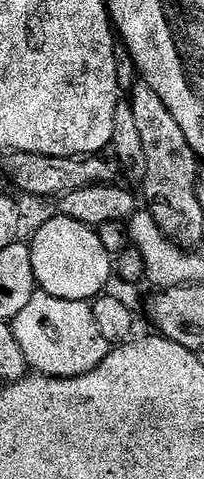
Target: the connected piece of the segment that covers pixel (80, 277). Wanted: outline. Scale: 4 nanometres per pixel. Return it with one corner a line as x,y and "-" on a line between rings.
55,214
46,220
28,240
35,285
52,298
93,301
107,291
106,283
112,276
112,257
104,250
97,231
84,222

